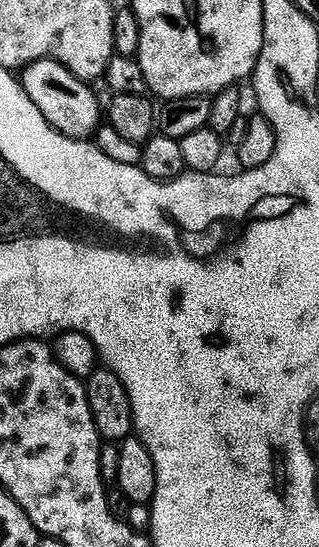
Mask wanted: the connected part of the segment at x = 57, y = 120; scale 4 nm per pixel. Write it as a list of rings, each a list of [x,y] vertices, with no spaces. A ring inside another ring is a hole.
[[[53,59],[34,61],[19,72],[20,86],[24,88],[26,97],[38,105],[38,113],[46,117],[46,121],[58,133],[71,139],[91,140],[102,126],[102,103],[92,92],[89,84],[83,83],[66,65]]]

